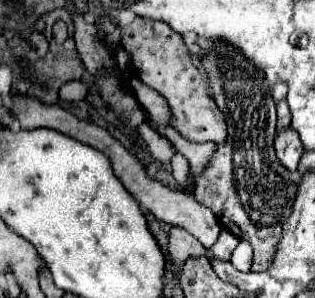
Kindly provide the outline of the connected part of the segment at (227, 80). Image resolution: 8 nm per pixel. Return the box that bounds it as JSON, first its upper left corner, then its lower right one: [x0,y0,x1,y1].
[193,44,297,272]

